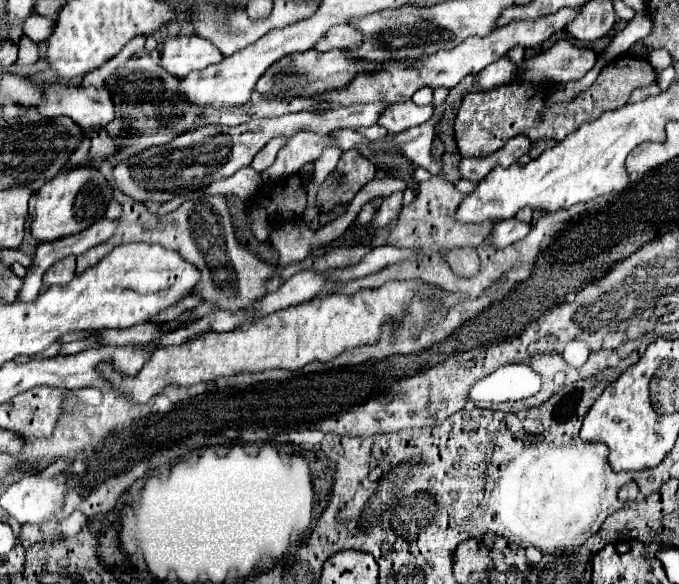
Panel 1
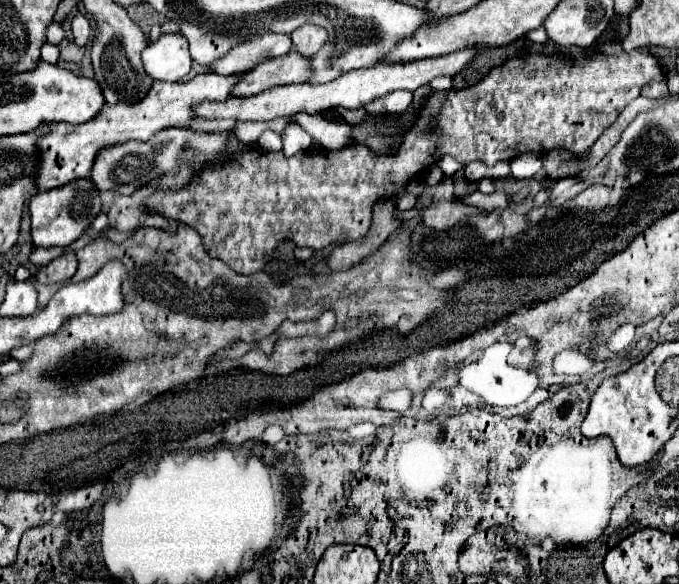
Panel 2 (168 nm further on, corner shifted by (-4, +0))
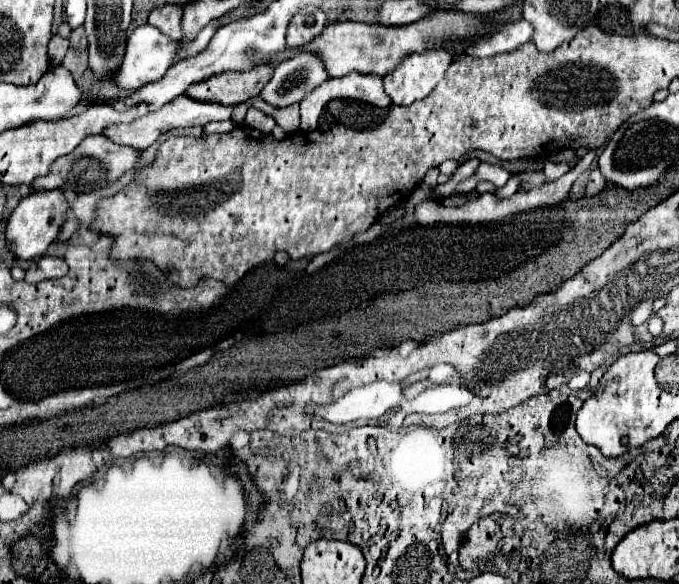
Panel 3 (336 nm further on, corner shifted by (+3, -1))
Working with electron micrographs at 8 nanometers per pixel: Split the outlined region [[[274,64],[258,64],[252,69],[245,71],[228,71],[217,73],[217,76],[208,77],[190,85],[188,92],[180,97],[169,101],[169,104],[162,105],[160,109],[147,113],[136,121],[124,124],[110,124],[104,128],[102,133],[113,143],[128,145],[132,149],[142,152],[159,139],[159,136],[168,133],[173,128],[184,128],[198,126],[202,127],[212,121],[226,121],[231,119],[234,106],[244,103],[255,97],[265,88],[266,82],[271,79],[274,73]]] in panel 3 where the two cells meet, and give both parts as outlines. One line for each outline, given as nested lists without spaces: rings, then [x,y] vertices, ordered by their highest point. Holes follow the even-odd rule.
[[[259,63],[245,71],[217,73],[217,76],[190,85],[184,95],[195,101],[237,106],[261,93],[273,76],[274,67],[274,64]]]
[[[183,94],[169,101],[169,104],[162,105],[160,109],[147,113],[144,117],[140,117],[136,121],[124,124],[110,124],[104,128],[104,133],[102,134],[107,139],[113,141],[113,143],[128,145],[128,147],[142,152],[155,143],[159,139],[159,136],[168,133],[170,129],[193,126],[202,127],[212,121],[226,121],[226,119],[231,119],[233,110],[234,106],[195,101]]]

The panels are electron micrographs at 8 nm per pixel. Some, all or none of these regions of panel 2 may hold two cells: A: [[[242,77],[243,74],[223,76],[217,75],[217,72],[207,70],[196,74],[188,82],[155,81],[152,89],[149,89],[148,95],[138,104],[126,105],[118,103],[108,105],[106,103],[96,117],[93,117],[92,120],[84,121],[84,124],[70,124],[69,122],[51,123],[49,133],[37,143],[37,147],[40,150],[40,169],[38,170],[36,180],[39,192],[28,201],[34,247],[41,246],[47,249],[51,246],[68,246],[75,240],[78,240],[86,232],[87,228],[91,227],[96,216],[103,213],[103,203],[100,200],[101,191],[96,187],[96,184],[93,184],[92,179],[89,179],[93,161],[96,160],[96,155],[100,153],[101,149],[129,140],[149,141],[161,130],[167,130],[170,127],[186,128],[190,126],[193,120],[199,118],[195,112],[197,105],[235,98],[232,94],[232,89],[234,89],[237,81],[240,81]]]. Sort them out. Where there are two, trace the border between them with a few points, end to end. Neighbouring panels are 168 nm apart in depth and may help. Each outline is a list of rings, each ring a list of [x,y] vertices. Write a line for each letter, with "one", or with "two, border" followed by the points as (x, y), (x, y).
A: two, border (88, 178), (78, 177), (52, 189), (39, 191)

